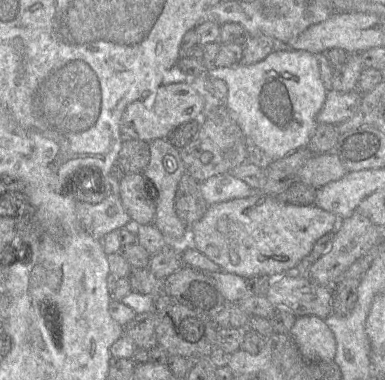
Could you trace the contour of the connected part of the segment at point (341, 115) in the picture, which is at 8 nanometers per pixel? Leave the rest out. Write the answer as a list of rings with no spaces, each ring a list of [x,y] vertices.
[[[329,89],[326,100],[316,116],[317,123],[338,125],[351,118],[361,104],[363,94],[356,90],[338,92]]]

